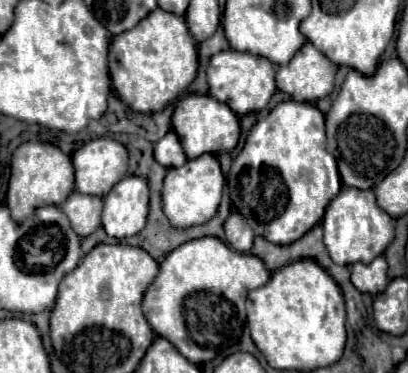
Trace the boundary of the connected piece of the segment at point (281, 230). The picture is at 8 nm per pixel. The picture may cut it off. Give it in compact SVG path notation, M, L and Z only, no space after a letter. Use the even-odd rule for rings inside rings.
M281 101L275 105L267 117L251 127L243 151L231 165L227 183L231 189L233 207L247 219L257 235L277 245L287 245L301 239L317 221L323 219L327 203L342 187L337 159L327 150L325 115L317 109L315 103Z

